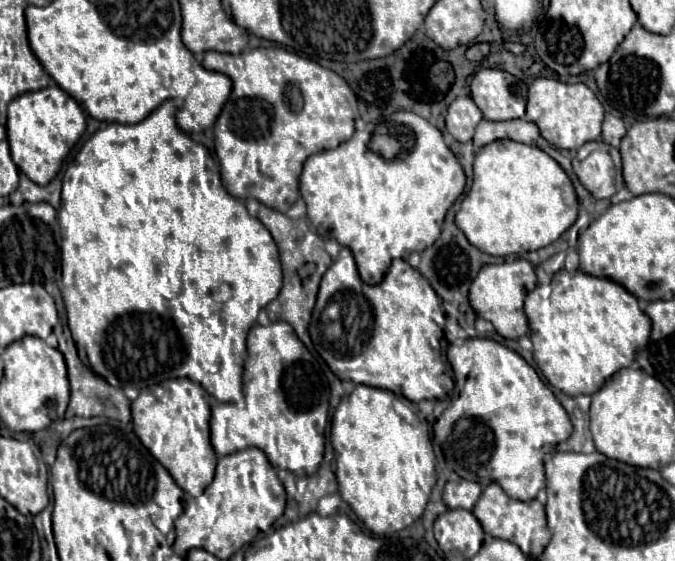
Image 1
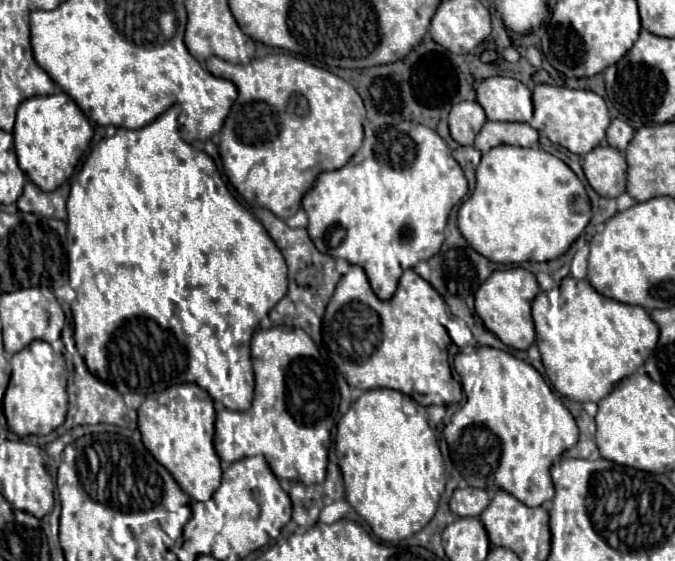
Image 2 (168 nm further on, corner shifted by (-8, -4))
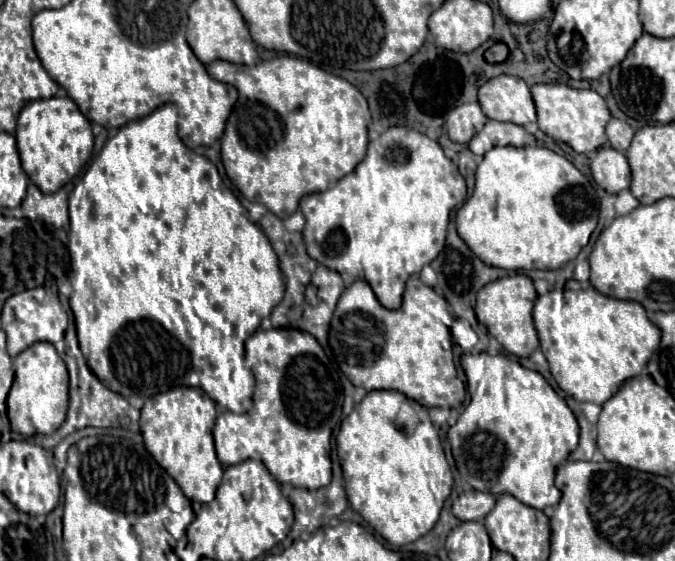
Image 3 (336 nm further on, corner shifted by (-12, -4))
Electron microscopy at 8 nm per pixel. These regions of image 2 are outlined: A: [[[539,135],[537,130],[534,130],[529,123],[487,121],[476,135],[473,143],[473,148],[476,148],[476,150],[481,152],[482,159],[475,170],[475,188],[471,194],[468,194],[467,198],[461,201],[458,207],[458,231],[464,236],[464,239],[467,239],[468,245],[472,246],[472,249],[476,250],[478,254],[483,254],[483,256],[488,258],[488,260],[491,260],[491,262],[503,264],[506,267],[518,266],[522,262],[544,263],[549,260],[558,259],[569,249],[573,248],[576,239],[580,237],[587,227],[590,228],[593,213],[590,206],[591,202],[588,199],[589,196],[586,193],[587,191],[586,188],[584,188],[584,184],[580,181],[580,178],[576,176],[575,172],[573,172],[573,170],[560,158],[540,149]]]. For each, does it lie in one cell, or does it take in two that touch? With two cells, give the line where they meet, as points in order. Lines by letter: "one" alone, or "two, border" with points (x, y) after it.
A: two, border (538, 147), (501, 143), (488, 149), (483, 155)

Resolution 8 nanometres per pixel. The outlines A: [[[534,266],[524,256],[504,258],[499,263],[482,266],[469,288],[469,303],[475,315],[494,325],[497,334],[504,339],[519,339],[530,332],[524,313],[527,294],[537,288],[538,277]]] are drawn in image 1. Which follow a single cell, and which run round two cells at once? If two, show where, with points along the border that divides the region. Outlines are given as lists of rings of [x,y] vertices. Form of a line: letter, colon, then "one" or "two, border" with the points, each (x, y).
A: one

